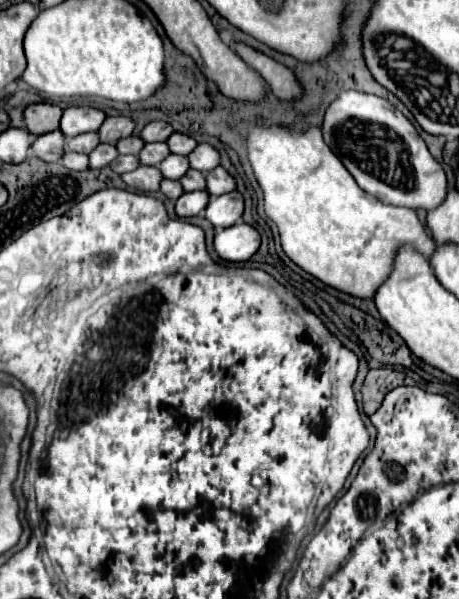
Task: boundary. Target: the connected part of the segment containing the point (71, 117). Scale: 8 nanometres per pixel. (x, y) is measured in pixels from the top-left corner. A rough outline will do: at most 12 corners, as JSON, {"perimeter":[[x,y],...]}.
{"perimeter":[[91,106],[67,108],[61,130],[67,138],[93,132],[105,112]]}

